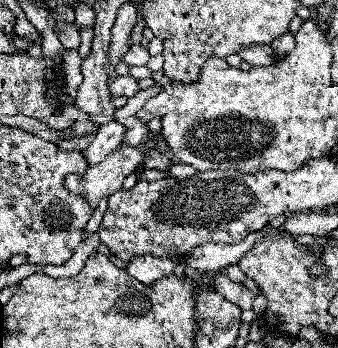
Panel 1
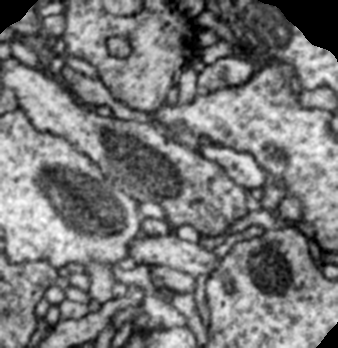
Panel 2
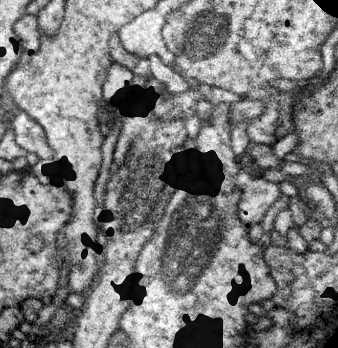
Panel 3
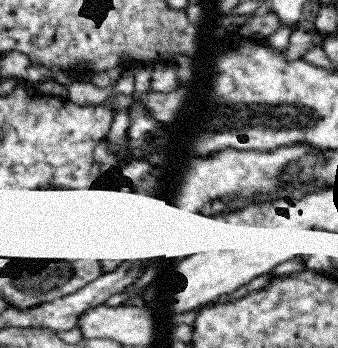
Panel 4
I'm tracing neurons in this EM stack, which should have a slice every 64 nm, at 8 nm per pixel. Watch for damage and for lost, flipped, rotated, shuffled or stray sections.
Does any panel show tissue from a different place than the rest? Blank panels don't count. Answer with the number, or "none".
none

